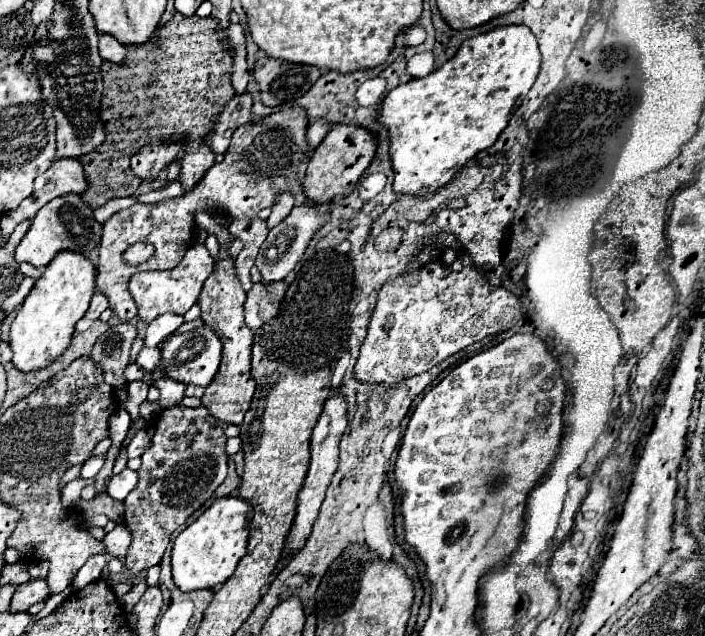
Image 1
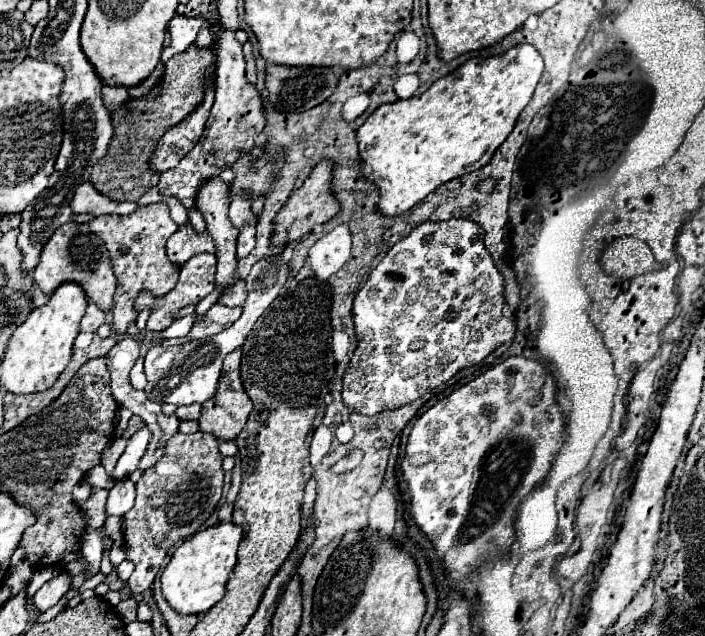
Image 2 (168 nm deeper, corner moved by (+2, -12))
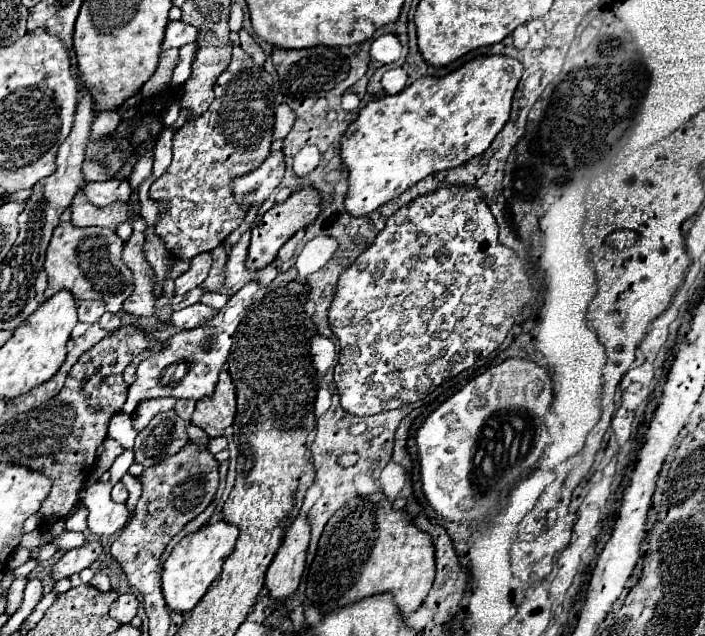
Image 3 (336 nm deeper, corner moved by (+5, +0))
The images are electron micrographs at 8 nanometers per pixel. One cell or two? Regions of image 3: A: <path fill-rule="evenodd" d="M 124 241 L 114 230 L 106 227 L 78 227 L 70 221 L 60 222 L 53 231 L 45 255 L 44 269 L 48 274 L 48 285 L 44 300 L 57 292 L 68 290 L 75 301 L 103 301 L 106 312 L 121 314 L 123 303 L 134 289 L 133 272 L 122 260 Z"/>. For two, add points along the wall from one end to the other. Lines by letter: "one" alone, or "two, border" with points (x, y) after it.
A: one

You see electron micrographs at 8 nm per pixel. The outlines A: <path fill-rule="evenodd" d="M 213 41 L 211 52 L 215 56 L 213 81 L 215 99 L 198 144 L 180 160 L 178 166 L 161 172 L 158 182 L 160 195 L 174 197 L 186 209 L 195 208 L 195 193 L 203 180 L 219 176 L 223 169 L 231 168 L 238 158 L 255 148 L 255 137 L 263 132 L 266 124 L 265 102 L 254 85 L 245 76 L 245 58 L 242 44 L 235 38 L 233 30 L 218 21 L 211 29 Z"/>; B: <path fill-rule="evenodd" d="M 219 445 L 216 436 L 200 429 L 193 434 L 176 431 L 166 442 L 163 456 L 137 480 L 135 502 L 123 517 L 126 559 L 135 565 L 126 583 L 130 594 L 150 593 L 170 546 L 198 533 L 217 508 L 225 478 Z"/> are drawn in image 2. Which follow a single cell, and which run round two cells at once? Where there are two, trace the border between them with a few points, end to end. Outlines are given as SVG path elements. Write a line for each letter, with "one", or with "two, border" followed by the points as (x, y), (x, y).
A: one
B: one

